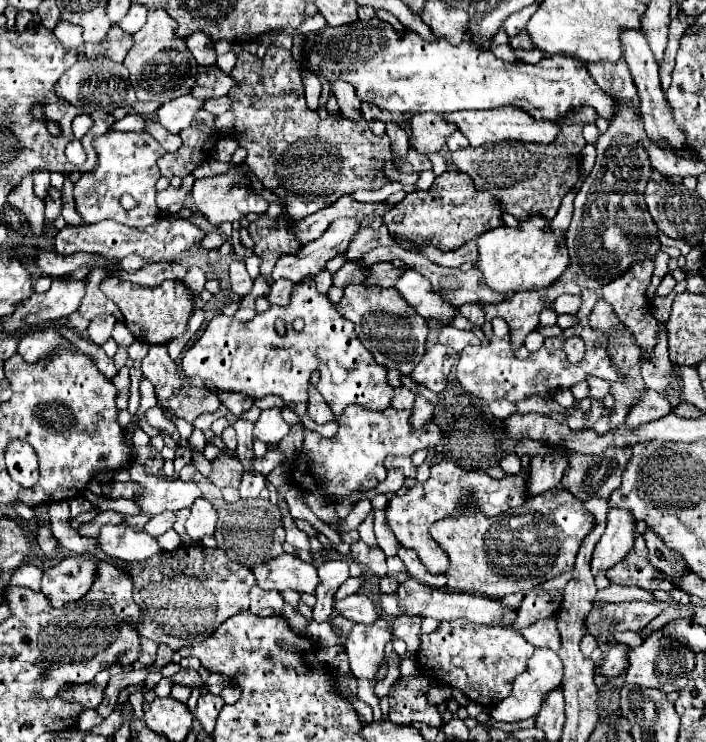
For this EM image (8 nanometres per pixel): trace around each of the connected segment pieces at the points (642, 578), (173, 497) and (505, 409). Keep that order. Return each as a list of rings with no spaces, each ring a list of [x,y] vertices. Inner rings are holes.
[[[642,536],[636,538],[632,552],[622,560],[622,564],[610,568],[606,576],[612,584],[628,584],[628,586],[632,584],[632,586],[642,586],[646,590],[654,586],[672,586],[660,576],[660,572],[654,566],[650,566],[646,558],[646,542]]]
[[[134,460],[134,466],[128,470],[130,480],[134,480],[142,490],[136,496],[136,504],[142,510],[142,514],[162,514],[164,510],[180,510],[190,508],[196,498],[200,498],[198,488],[182,482],[182,480],[164,480],[160,476],[148,474],[144,464]]]
[[[496,400],[496,402],[488,402],[488,410],[492,412],[492,416],[496,420],[504,420],[508,418],[510,414],[514,414],[514,404],[512,402],[502,402],[502,400]]]

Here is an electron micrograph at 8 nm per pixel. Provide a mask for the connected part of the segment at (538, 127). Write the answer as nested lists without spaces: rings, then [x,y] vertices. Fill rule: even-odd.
[[[500,106],[500,112],[496,110],[462,110],[444,114],[444,120],[450,124],[456,124],[458,130],[468,138],[470,146],[482,146],[482,144],[494,144],[502,140],[522,140],[522,142],[552,142],[558,134],[558,126],[548,120],[536,120],[526,110],[518,106]]]

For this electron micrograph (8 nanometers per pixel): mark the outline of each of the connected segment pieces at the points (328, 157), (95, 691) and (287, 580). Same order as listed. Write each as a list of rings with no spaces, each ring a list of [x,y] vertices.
[[[270,46],[270,52],[264,60],[248,52],[242,52],[230,76],[238,82],[228,92],[228,98],[232,102],[230,110],[234,112],[234,138],[238,146],[248,150],[244,164],[258,176],[258,180],[264,184],[266,190],[272,190],[276,196],[280,196],[286,202],[286,212],[292,214],[294,220],[302,220],[330,206],[334,200],[342,198],[344,194],[356,192],[358,188],[378,190],[382,184],[386,184],[386,178],[382,174],[384,160],[392,160],[398,166],[398,170],[404,170],[407,173],[419,174],[432,170],[431,161],[428,158],[422,158],[422,154],[410,154],[406,164],[402,166],[402,158],[390,152],[388,136],[386,134],[374,136],[368,130],[366,120],[350,122],[348,118],[334,120],[332,116],[322,120],[316,112],[310,112],[304,100],[304,86],[302,82],[296,82],[296,80],[302,80],[302,70],[290,50]]]
[[[102,670],[96,674],[96,678],[88,684],[74,684],[74,686],[68,686],[68,688],[62,688],[60,696],[68,702],[76,702],[82,706],[82,710],[88,710],[88,708],[96,708],[100,702],[102,702],[102,692],[106,688],[110,680],[110,674],[108,670]]]
[[[282,554],[274,562],[254,566],[252,572],[262,590],[296,590],[300,594],[316,594],[320,584],[316,568],[290,554]]]

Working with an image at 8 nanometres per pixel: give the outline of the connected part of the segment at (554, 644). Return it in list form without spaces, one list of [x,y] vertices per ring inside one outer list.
[[[552,618],[534,622],[534,626],[528,626],[526,630],[522,630],[522,634],[524,634],[526,640],[528,640],[530,644],[534,644],[534,646],[550,648],[550,650],[554,650],[554,652],[558,652],[560,646],[562,646],[560,632],[558,632],[558,628],[556,628],[556,622],[552,622]]]

